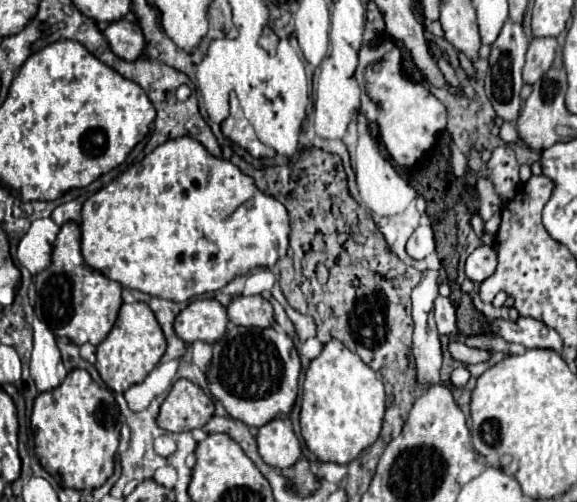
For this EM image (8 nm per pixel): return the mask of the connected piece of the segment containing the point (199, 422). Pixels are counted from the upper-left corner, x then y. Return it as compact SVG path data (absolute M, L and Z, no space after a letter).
M176 380L158 412L158 426L168 432L202 428L212 418L214 402L194 382Z

